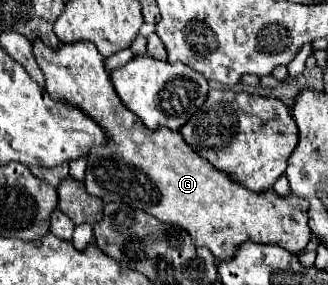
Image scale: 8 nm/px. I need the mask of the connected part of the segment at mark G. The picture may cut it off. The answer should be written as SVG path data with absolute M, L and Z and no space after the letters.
M34 41L32 47L34 47L36 61L44 71L46 91L52 97L58 97L58 101L70 101L70 105L78 105L80 109L84 109L84 113L88 117L94 117L94 121L98 121L98 125L102 125L102 129L106 129L106 135L110 137L110 141L102 145L102 149L90 149L88 169L84 177L84 185L88 193L100 197L106 203L110 201L126 203L130 207L150 213L152 217L164 223L174 223L182 227L184 231L188 231L194 245L208 247L216 257L216 261L230 259L236 247L242 245L244 241L282 245L290 253L304 251L304 247L310 241L310 227L308 227L308 203L302 197L298 195L278 197L272 189L264 193L248 191L246 187L230 181L230 177L226 177L222 171L212 167L198 153L194 153L192 147L186 145L186 141L180 137L178 131L174 133L170 129L158 129L158 131L146 129L142 121L122 105L118 95L114 95L114 87L104 67L104 59L100 57L94 43L82 41L72 45L60 45L58 51L52 51L42 41Z

